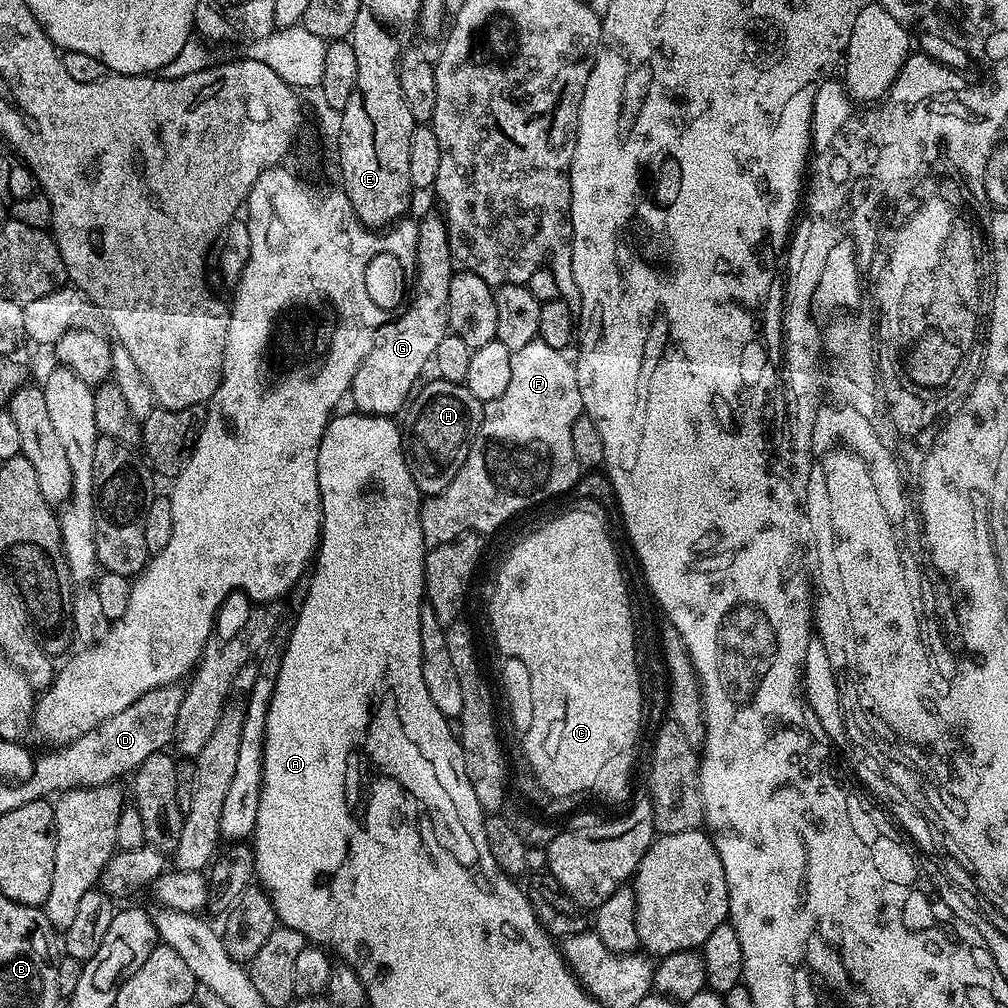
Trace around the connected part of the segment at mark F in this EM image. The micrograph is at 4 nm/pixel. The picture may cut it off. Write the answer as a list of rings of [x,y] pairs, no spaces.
[[[539,338],[512,353],[510,382],[502,398],[494,398],[483,405],[480,431],[470,446],[470,454],[466,454],[466,462],[462,462],[462,470],[454,474],[442,491],[423,497],[420,521],[425,545],[445,544],[467,532],[489,534],[502,527],[511,516],[526,511],[531,504],[540,504],[559,492],[571,493],[575,489],[582,469],[578,458],[574,458],[574,422],[584,412],[584,403],[578,390],[576,365],[566,356]]]

